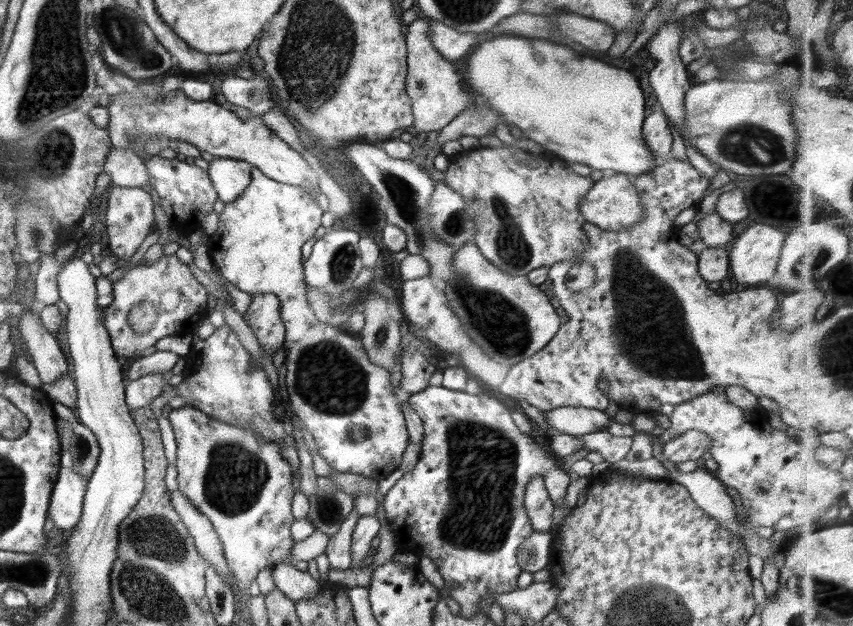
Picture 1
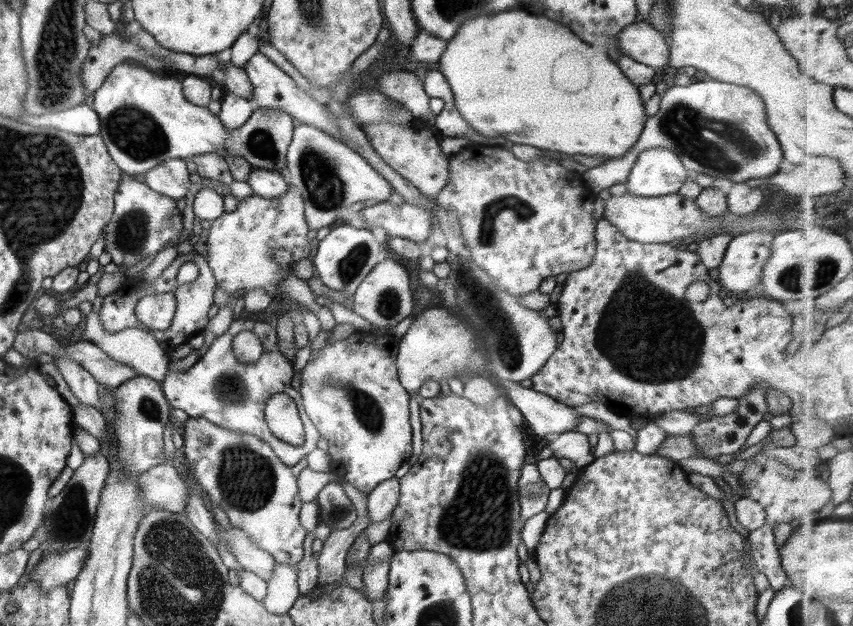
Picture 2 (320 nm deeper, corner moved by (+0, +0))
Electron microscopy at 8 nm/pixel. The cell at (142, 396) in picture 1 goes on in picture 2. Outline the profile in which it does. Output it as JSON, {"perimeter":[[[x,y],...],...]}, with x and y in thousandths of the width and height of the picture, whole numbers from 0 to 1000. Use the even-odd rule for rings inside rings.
{"perimeter":[[[162,599],[132,623],[135,653],[135,700],[140,708],[137,730],[145,752],[164,759],[171,751],[193,740],[191,690],[200,666],[200,649],[193,637],[186,610]]]}

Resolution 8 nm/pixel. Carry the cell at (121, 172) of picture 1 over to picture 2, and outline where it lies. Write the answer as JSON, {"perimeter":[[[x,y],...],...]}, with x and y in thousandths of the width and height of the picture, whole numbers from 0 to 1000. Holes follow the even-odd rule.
{"perimeter":[[[198,252],[170,275],[169,291],[183,307],[205,321],[216,316],[223,300],[223,275],[218,260],[210,252]]]}

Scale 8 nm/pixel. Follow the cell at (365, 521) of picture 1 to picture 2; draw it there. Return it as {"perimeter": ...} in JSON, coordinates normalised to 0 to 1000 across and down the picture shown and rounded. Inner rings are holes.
{"perimeter":[[[461,762],[441,776],[430,792],[430,823],[435,834],[448,834],[460,824],[468,802],[469,773]]]}

